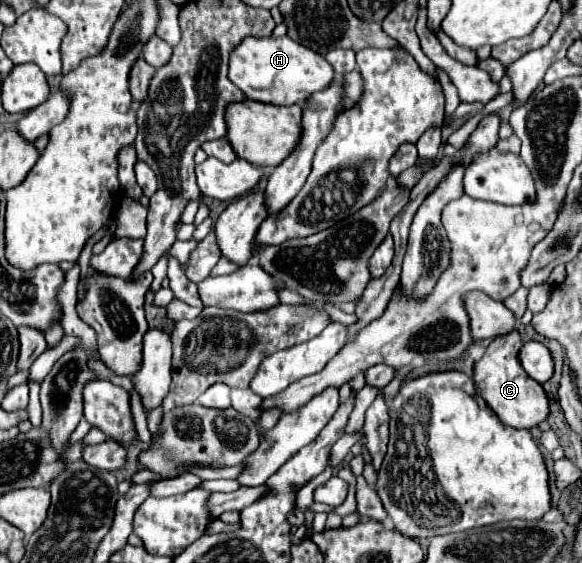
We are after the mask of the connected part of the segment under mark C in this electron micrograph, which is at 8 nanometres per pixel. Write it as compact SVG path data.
M518 332L494 338L486 348L484 358L474 364L474 386L506 426L530 430L548 418L550 404L544 388L536 380L528 378L528 374L524 374L524 368L518 362L520 348L522 340Z

